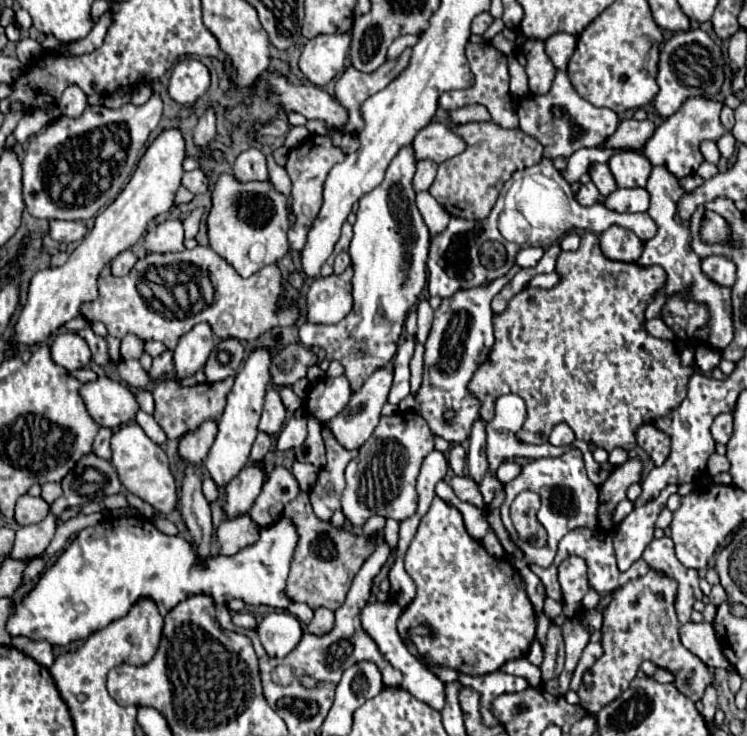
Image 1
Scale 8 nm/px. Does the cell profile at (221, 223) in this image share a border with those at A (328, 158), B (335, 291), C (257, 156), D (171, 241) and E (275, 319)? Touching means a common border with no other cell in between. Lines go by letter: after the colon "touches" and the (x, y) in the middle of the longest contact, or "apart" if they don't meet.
A: touches (288, 239)
B: apart
C: touches (248, 181)
D: apart
E: touches (235, 268)

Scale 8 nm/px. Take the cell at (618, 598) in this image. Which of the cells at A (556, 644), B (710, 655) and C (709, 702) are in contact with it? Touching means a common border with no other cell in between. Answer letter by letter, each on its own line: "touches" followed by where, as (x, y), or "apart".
A: apart
B: touches (691, 651)
C: touches (705, 689)

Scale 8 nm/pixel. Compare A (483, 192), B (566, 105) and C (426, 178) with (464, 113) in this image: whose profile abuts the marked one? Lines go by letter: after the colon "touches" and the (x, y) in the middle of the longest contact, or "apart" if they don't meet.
A: touches (473, 122)
B: apart
C: apart

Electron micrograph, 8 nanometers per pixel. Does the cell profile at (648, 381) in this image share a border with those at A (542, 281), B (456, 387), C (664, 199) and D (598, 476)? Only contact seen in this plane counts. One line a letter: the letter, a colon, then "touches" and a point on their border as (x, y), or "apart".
A: touches (551, 287)
B: touches (480, 366)
C: touches (658, 288)
D: touches (584, 441)

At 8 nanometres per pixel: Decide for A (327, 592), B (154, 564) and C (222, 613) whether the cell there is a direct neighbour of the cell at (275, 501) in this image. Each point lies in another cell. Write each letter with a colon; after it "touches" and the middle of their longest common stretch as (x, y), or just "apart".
A: touches (289, 501)
B: touches (272, 523)
C: apart

